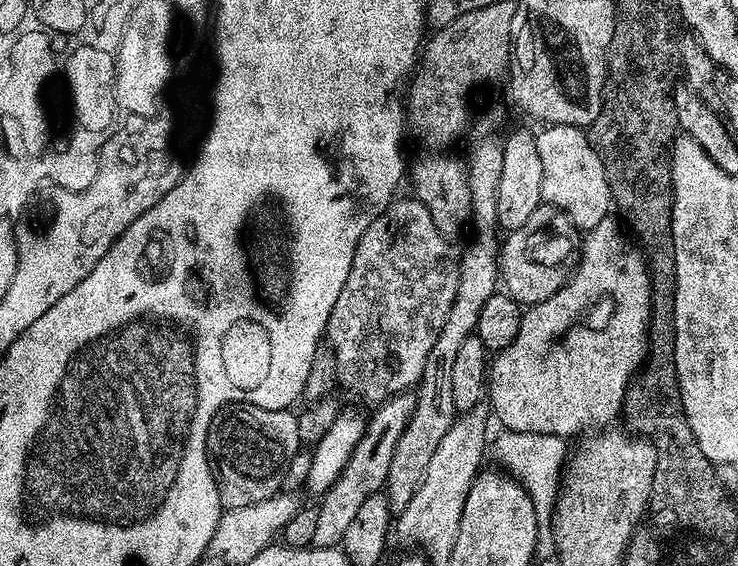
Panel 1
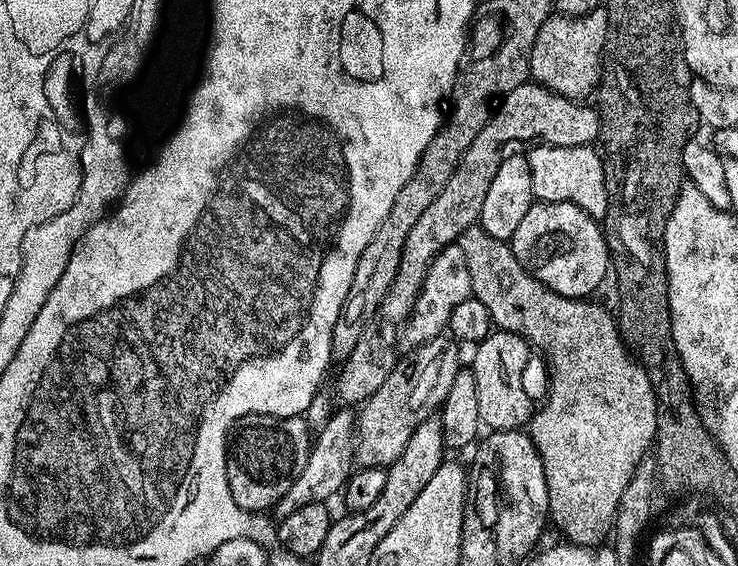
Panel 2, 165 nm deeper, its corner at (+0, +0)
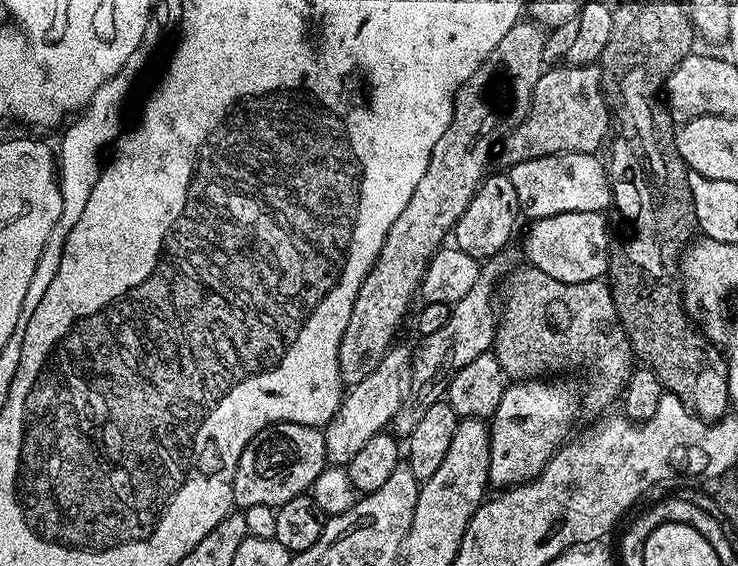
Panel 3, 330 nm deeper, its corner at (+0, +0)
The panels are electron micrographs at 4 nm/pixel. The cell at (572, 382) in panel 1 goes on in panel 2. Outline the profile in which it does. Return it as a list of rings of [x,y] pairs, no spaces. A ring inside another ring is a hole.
[[[497,331],[489,334],[486,339],[475,345],[472,356],[470,370],[474,374],[474,386],[478,386],[478,414],[480,423],[485,429],[501,432],[511,428],[523,429],[531,420],[534,411],[534,403],[528,397],[528,392],[524,389],[524,367],[528,364],[528,352],[530,345],[521,336],[511,336],[509,332]]]

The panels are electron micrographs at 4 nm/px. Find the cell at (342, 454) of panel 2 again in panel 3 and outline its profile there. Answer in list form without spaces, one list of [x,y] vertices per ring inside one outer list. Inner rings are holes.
[[[397,343],[389,348],[387,354],[374,366],[374,374],[362,378],[362,382],[351,385],[344,393],[344,399],[340,402],[340,409],[336,411],[336,417],[323,429],[326,442],[327,458],[331,465],[346,466],[353,460],[362,445],[374,434],[385,431],[391,425],[392,419],[398,414],[400,407],[404,405],[406,387],[414,380],[412,370],[413,349]]]

